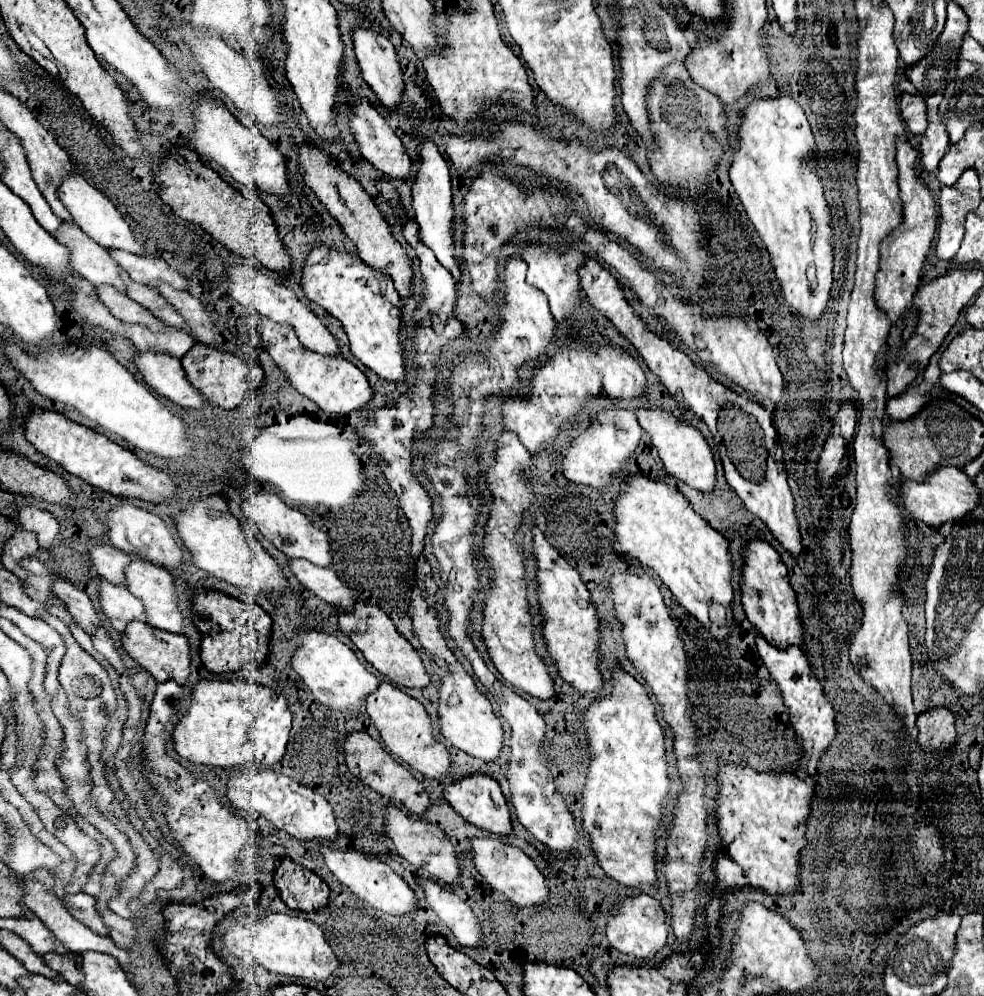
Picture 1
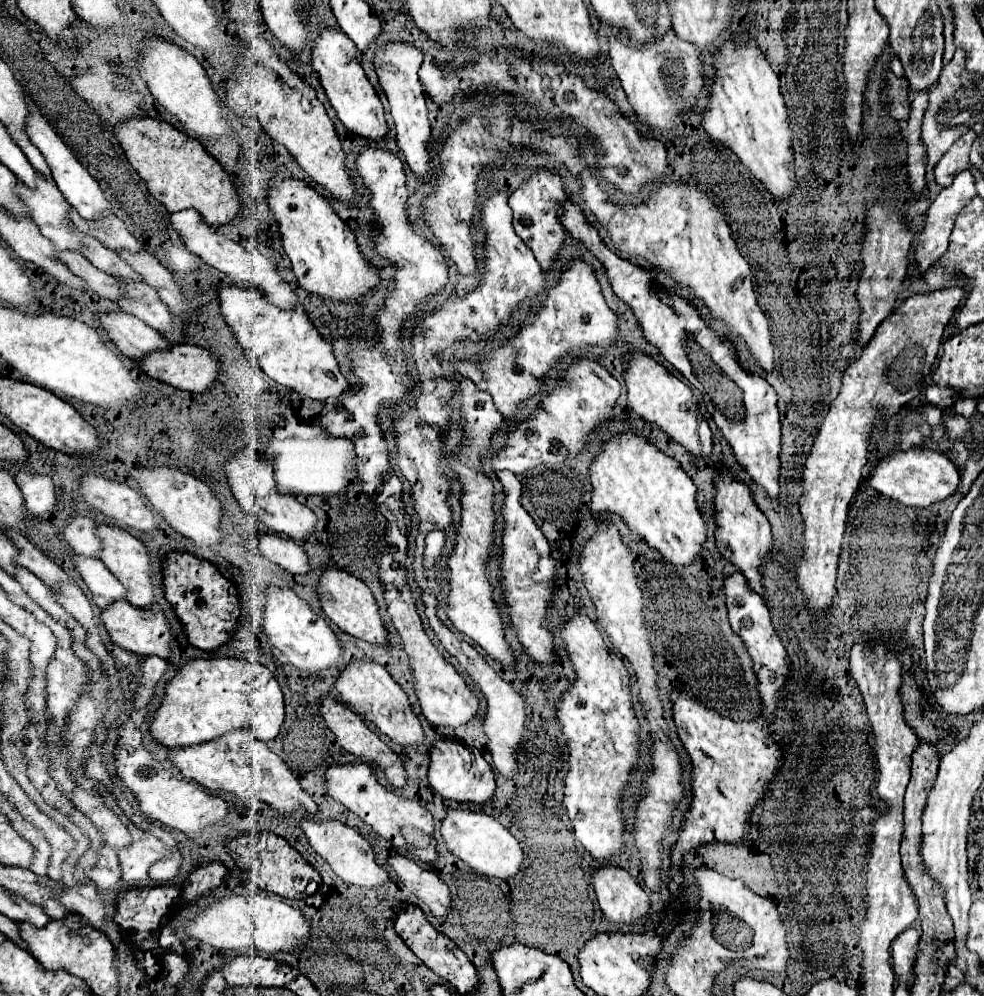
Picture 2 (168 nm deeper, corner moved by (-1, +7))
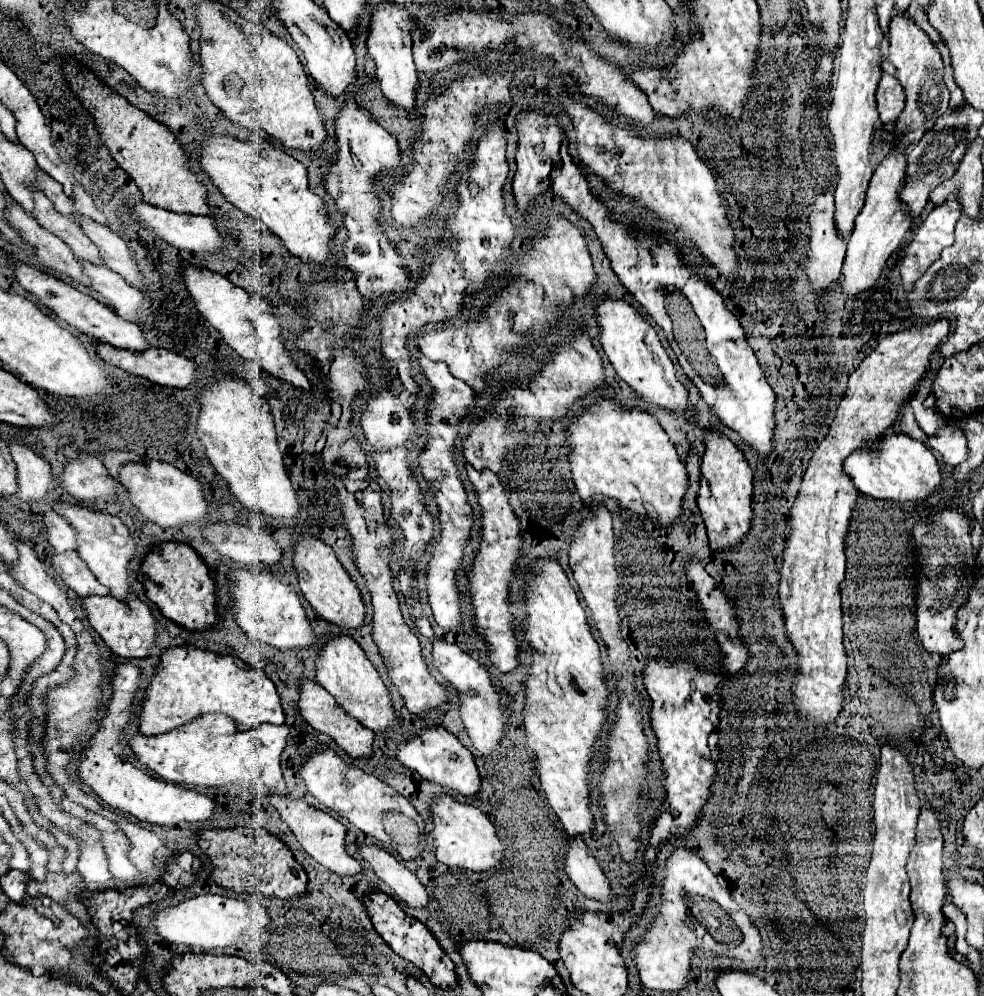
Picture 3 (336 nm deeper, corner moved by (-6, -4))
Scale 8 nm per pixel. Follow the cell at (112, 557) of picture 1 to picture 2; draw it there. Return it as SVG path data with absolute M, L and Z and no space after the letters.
M70 517L66 521L66 527L64 527L64 539L66 543L72 547L74 553L80 553L80 555L92 555L96 557L96 551L100 549L100 541L94 533L94 521L88 519L88 517Z

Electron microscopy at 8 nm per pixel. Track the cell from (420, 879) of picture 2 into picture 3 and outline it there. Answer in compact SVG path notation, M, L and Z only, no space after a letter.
M361 846L361 856L409 908L429 908L431 902L425 886L393 854L379 846Z

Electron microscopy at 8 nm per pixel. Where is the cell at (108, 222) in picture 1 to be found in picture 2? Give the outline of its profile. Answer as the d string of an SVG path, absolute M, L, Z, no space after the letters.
M26 99L26 103L28 103L28 109L30 109L30 113L28 113L28 117L26 117L26 135L28 135L28 139L40 149L40 153L46 157L46 163L48 163L48 167L50 167L50 171L52 171L52 177L54 177L58 189L62 191L62 195L66 197L66 201L68 201L72 207L76 207L76 211L78 211L82 217L86 217L86 219L98 217L98 215L100 215L98 211L110 211L110 203L106 201L102 189L100 189L98 183L92 179L92 175L80 165L80 161L72 155L72 151L66 151L66 145L64 145L62 139L56 135L56 131L50 127L50 123L40 115L38 107L34 105L34 101L32 101L32 99Z

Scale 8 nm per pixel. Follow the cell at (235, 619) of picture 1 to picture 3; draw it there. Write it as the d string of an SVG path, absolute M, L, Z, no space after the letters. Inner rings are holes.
M165 542L157 548L153 548L147 558L141 564L139 570L139 582L147 590L147 598L159 606L163 616L173 620L175 624L203 632L205 628L211 630L219 622L217 614L217 588L215 580L207 568L207 564L199 558L199 554L187 546L187 544L177 544L177 542ZM173 562L179 562L173 566Z

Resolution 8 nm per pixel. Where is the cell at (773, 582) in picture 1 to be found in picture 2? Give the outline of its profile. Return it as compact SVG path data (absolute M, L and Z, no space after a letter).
M718 471L714 475L714 487L716 487L716 497L714 497L714 519L716 519L716 547L726 557L732 561L744 577L750 581L750 587L760 593L760 597L766 597L764 585L762 585L762 573L758 565L762 565L764 557L772 551L772 533L770 533L770 523L766 515L758 509L754 503L754 497L748 489L746 483L742 483L736 477L730 477L724 471Z

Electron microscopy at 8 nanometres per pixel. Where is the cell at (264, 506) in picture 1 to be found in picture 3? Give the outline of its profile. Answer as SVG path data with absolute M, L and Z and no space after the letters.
M219 378L213 386L205 388L203 394L199 394L199 404L199 440L205 446L207 458L229 484L235 498L245 508L279 520L297 516L301 504L283 466L267 400L259 398L243 380Z

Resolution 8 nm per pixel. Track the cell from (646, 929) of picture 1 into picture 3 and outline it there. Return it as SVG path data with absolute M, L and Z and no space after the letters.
M583 838L569 840L569 854L565 856L567 872L573 884L587 896L601 904L609 904L615 900L615 892L611 888L609 878L603 874L599 862L591 856Z

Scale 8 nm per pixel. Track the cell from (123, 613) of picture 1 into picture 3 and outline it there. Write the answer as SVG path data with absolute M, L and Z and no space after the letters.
M63 552L53 556L53 566L63 582L73 588L81 598L87 596L107 596L111 590L97 582L97 578L89 572L85 562L77 552Z

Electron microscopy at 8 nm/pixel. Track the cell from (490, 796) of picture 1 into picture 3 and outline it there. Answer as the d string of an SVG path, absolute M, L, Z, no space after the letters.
M431 728L399 744L397 760L403 762L413 772L417 772L423 780L439 784L445 790L453 790L453 792L459 792L461 796L471 796L471 798L481 792L481 776L475 766L473 754L459 742L457 736L453 736L445 728Z

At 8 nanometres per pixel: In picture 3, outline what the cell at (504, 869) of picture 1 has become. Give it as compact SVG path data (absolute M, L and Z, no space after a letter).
M443 794L437 796L431 802L431 812L433 812L433 838L435 838L435 854L437 860L453 866L453 868L463 868L471 872L487 872L503 864L505 858L505 846L499 840L497 832L493 830L493 822L475 806L457 802L453 796Z

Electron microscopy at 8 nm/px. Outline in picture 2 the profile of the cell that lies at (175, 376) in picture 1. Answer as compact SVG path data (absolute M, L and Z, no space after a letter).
M124 311L98 313L98 321L118 351L132 361L140 361L144 355L156 349L168 349L168 341L134 315Z

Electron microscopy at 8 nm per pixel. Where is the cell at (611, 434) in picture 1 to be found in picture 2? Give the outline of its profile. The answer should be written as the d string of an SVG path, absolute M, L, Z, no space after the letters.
M578 357L562 373L562 377L564 379L540 399L538 409L508 433L504 447L490 461L492 469L508 469L518 475L540 463L560 463L572 459L584 449L586 437L612 417L612 407L620 395L620 383L604 365L588 357Z

